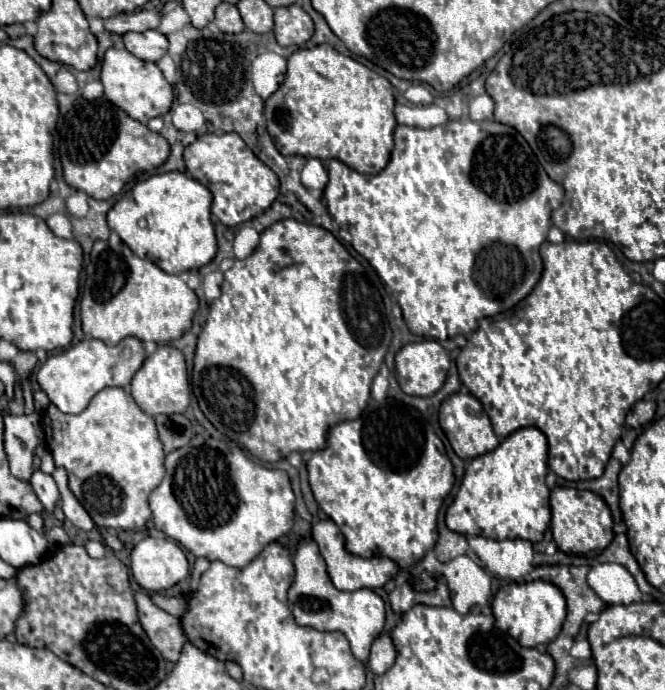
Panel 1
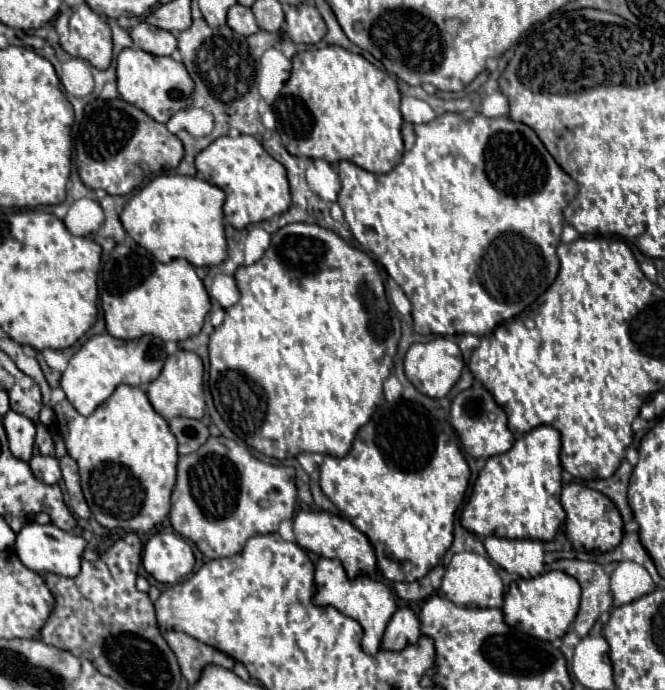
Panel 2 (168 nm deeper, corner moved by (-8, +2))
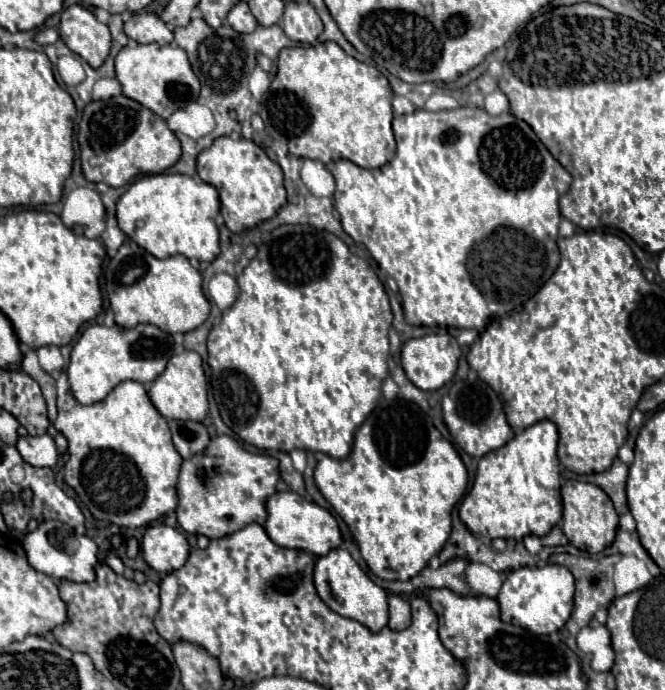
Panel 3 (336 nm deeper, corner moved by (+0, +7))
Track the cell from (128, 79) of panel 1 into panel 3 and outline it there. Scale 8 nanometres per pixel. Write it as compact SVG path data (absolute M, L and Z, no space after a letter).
M130 41L116 55L116 79L122 85L122 95L148 107L162 119L168 119L176 109L182 109L190 101L196 101L200 93L200 81L190 69L186 51L178 45L140 45Z

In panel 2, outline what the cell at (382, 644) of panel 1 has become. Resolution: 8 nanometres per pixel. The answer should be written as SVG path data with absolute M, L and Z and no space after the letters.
M398 608L386 628L382 646L388 650L402 650L408 644L416 644L420 634L418 616L410 608Z

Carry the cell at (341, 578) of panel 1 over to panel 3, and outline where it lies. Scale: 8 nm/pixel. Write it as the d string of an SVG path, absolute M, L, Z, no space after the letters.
M278 491L268 499L266 507L268 507L268 519L264 523L264 529L266 529L268 537L280 547L304 549L304 551L320 557L344 543L342 531L338 527L338 521L332 517L332 513L312 501L306 501L298 493Z

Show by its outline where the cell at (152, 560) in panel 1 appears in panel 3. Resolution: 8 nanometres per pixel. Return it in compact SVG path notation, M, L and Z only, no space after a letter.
M148 527L142 539L142 557L158 573L180 569L188 559L188 541L174 527Z

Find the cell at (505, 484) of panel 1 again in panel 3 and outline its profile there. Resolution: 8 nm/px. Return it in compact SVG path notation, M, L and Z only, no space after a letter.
M538 421L504 447L478 461L470 493L460 503L460 519L478 537L522 541L526 535L544 537L562 517L560 469L556 457L558 431L552 421Z

